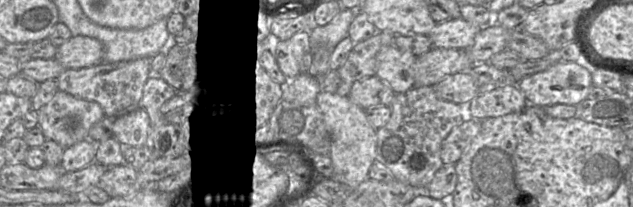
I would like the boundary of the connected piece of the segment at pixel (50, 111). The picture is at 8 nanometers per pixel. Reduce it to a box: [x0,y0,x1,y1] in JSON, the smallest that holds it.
[37,90,105,148]

